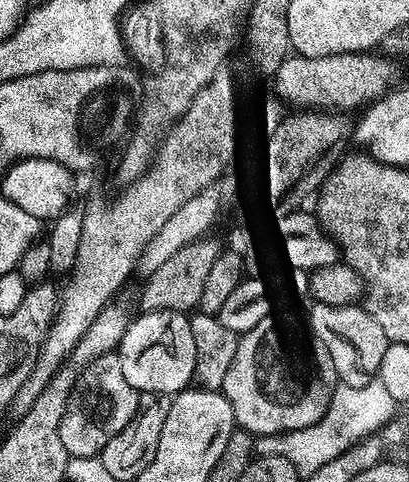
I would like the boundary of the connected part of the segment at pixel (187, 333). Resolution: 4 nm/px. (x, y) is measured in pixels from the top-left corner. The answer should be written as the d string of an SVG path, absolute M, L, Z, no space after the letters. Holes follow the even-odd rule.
M148 312L136 315L125 330L117 355L121 370L136 392L178 394L195 378L197 346L193 342L191 321L181 312ZM188 383L188 384L187 384Z

